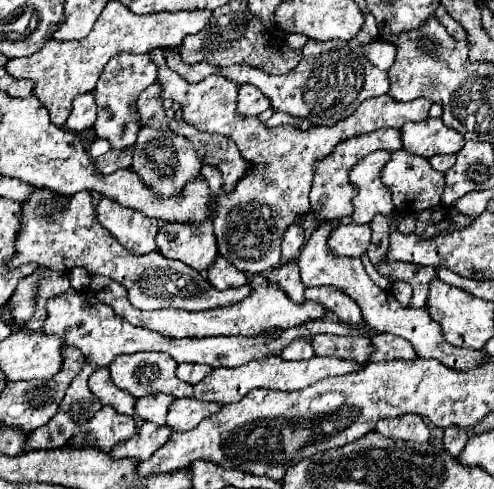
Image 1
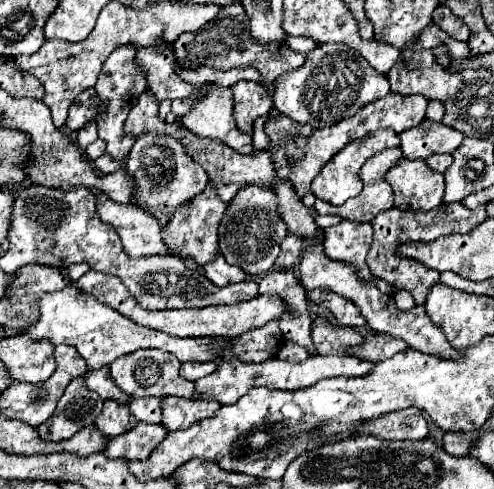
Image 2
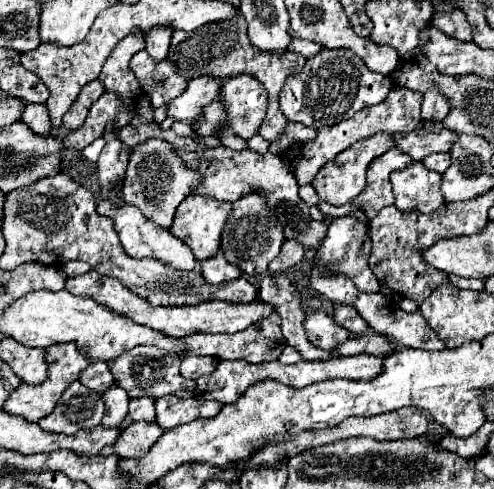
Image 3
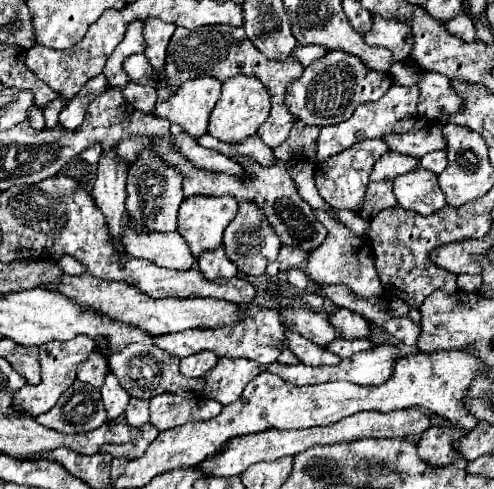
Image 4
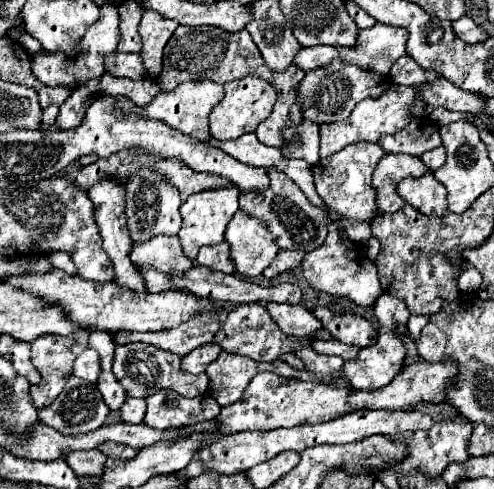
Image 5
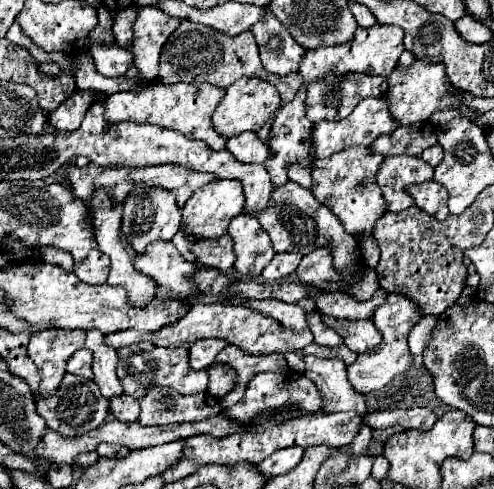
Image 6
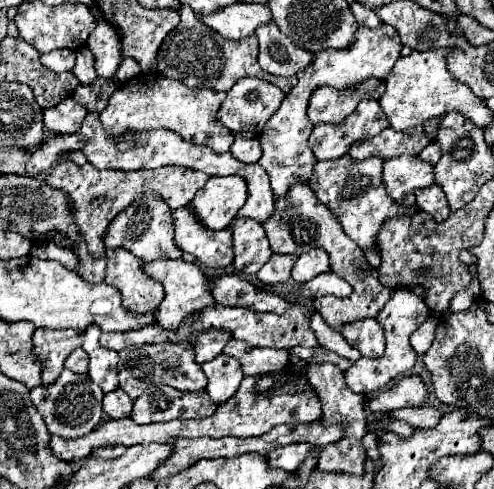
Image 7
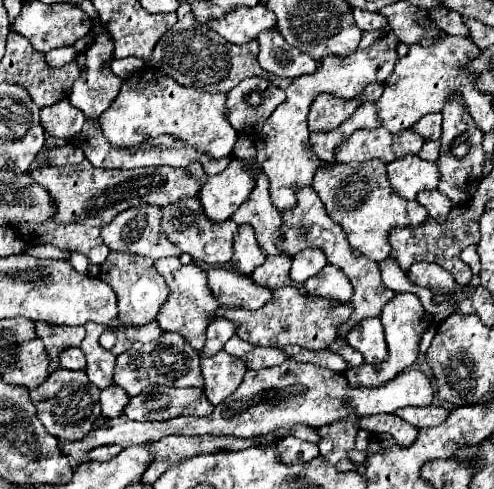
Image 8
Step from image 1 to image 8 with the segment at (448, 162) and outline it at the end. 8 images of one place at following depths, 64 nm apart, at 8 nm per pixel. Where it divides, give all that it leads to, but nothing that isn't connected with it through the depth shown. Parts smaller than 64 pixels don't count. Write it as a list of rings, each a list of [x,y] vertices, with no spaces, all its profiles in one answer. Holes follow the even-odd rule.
[[[424,142],[422,150],[420,150],[420,158],[422,160],[430,160],[430,162],[436,162],[438,160],[438,152],[440,152],[440,142]]]

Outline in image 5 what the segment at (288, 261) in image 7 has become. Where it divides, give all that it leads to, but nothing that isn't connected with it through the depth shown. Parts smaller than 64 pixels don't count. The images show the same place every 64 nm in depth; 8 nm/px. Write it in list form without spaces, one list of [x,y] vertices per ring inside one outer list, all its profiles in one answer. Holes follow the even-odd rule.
[[[280,250],[278,256],[274,258],[274,262],[264,270],[264,276],[270,280],[282,272],[296,270],[302,264],[302,258],[304,258],[304,252],[300,252],[300,250]]]

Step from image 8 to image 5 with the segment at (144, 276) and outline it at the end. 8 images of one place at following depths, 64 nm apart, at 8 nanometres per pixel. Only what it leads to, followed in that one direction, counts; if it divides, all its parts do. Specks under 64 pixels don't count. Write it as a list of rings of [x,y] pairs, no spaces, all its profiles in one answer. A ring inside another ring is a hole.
[[[104,178],[98,184],[94,184],[88,190],[88,198],[92,200],[94,208],[96,208],[96,222],[100,224],[100,234],[104,240],[104,250],[108,250],[108,256],[116,268],[116,280],[120,286],[128,286],[134,292],[144,292],[144,280],[140,280],[140,274],[136,272],[136,266],[130,262],[128,252],[132,246],[132,238],[130,232],[126,228],[126,214],[124,214],[124,200],[126,200],[126,190],[124,184],[120,184],[116,178]]]

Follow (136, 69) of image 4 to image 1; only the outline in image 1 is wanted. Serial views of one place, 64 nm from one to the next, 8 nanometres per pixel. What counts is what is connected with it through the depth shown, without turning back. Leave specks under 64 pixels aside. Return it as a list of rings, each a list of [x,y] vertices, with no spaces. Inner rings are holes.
[[[164,50],[150,52],[150,56],[152,56],[152,60],[156,60],[158,82],[162,82],[162,86],[164,86],[162,98],[170,98],[170,100],[178,102],[182,106],[184,120],[188,124],[192,124],[196,128],[202,128],[204,132],[212,132],[212,134],[216,132],[216,134],[230,136],[236,142],[242,158],[250,166],[250,170],[242,176],[242,180],[238,180],[238,184],[232,192],[226,192],[224,188],[218,190],[218,210],[216,210],[216,216],[214,216],[214,236],[218,240],[220,256],[224,256],[228,262],[232,262],[238,270],[252,272],[252,274],[268,272],[268,270],[276,268],[280,264],[280,242],[282,242],[282,236],[284,236],[288,224],[292,224],[296,220],[296,216],[302,216],[304,212],[308,214],[308,210],[310,210],[308,192],[310,192],[310,186],[312,186],[312,164],[314,164],[314,160],[320,160],[320,158],[328,156],[328,152],[332,152],[332,148],[338,142],[342,142],[344,138],[368,134],[368,132],[378,130],[378,128],[402,128],[406,122],[424,120],[428,116],[430,106],[432,106],[432,102],[428,102],[424,98],[412,100],[412,102],[396,102],[388,94],[384,94],[384,96],[378,96],[378,98],[372,98],[372,100],[364,100],[364,104],[360,104],[352,116],[344,118],[340,124],[334,124],[334,126],[312,126],[310,130],[300,130],[300,128],[294,128],[294,126],[268,128],[256,116],[240,116],[236,112],[238,88],[240,88],[238,82],[228,80],[224,76],[208,76],[202,82],[190,84],[164,64]]]

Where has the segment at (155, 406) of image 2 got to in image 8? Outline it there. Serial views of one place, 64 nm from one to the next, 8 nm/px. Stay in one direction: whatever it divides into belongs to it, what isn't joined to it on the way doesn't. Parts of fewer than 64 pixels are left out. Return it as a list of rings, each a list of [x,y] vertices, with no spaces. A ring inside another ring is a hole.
[[[114,384],[112,388],[102,390],[102,394],[100,394],[102,414],[108,416],[108,418],[118,418],[118,416],[122,416],[128,402],[130,402],[128,394],[126,394],[120,386],[116,386],[116,384]]]

